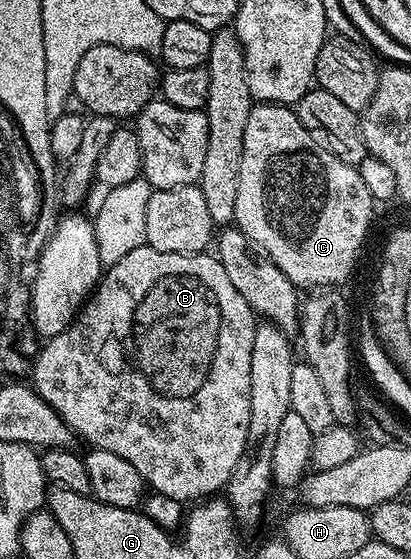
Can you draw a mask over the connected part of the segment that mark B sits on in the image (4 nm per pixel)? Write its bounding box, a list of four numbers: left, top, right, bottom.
[29,245,256,504]

